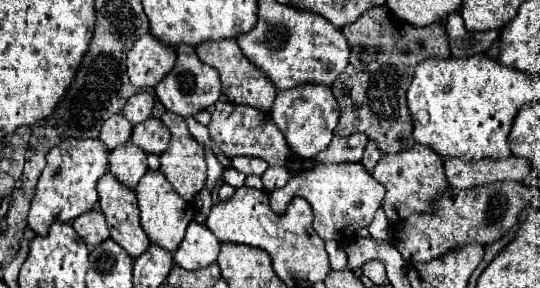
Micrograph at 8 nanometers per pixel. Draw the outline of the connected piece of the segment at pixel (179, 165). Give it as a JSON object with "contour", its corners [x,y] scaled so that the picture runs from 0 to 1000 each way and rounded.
{"contour":[[[307,385],[296,420],[315,448],[319,462],[319,483],[315,483],[315,503],[311,517],[296,538],[296,594],[300,608],[319,635],[319,649],[326,656],[326,670],[341,691],[341,698],[356,698],[381,642],[381,552],[378,552],[378,510],[352,469],[348,441],[344,441],[344,420],[326,399],[326,392],[315,392]]]}

